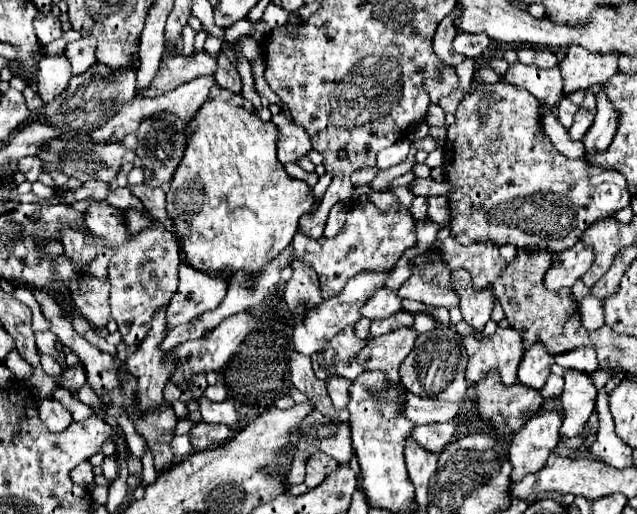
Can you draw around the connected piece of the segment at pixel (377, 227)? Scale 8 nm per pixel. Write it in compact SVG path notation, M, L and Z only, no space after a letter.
M354 204L349 218L337 238L317 240L317 244L293 244L297 258L313 266L321 282L323 298L337 296L345 284L359 272L387 272L391 270L405 250L417 244L415 222L405 206L391 206L380 210L373 204Z

